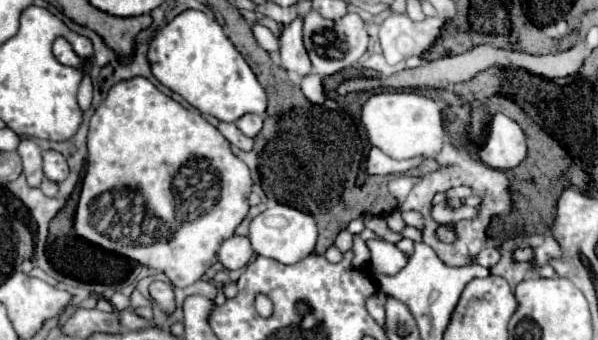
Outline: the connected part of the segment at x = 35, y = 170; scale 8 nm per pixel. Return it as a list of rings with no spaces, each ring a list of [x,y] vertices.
[[[22,138],[16,152],[22,158],[24,176],[26,176],[28,184],[30,186],[40,186],[40,182],[44,180],[44,172],[42,172],[42,150],[40,150],[40,146],[32,138]]]

